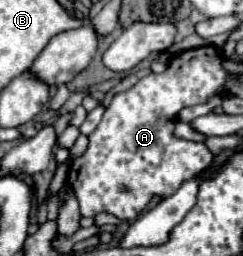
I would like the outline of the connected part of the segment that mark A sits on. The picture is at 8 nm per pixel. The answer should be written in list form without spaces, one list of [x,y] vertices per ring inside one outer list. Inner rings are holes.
[[[198,47],[198,49],[184,51],[180,55],[174,55],[166,73],[142,77],[128,91],[114,95],[110,105],[104,109],[102,121],[88,135],[88,139],[90,139],[88,149],[84,151],[84,155],[80,155],[72,161],[70,171],[68,171],[68,183],[80,201],[80,213],[84,217],[94,217],[94,215],[106,211],[106,213],[116,215],[118,219],[134,221],[154,195],[168,197],[168,195],[176,193],[184,181],[196,177],[200,171],[204,171],[210,165],[210,161],[214,159],[214,155],[206,149],[204,143],[176,139],[172,135],[172,131],[174,131],[174,123],[178,119],[178,111],[182,107],[206,103],[212,95],[218,95],[224,91],[224,81],[226,81],[226,71],[222,67],[222,57],[220,57],[218,49],[216,47]]]

